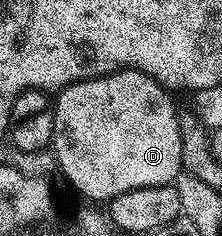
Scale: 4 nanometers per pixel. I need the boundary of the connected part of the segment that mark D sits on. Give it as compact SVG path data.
M122 69L106 75L105 77L95 77L89 81L75 81L73 85L68 85L65 89L59 90L55 94L56 103L51 106L53 113L53 135L50 144L51 151L56 152L56 161L60 164L60 169L64 172L64 177L81 193L84 197L89 197L92 201L107 203L112 198L122 195L131 189L141 189L142 187L158 187L159 185L170 185L180 176L184 164L182 163L182 135L180 134L180 113L176 105L172 102L173 94L164 86L159 85L150 75L146 75L137 69Z

